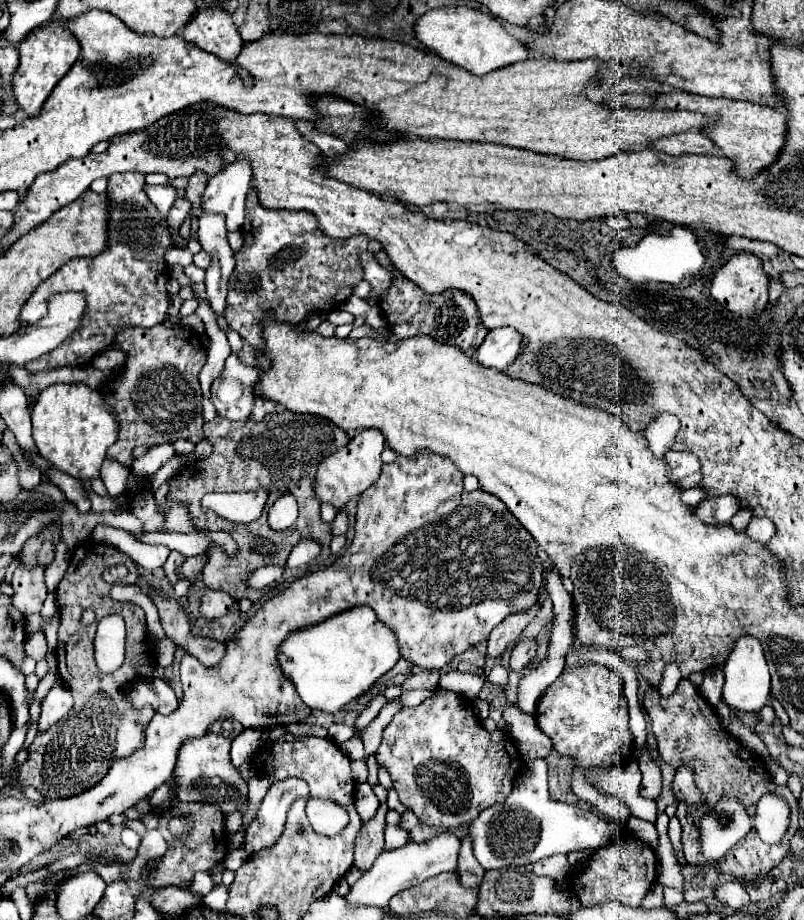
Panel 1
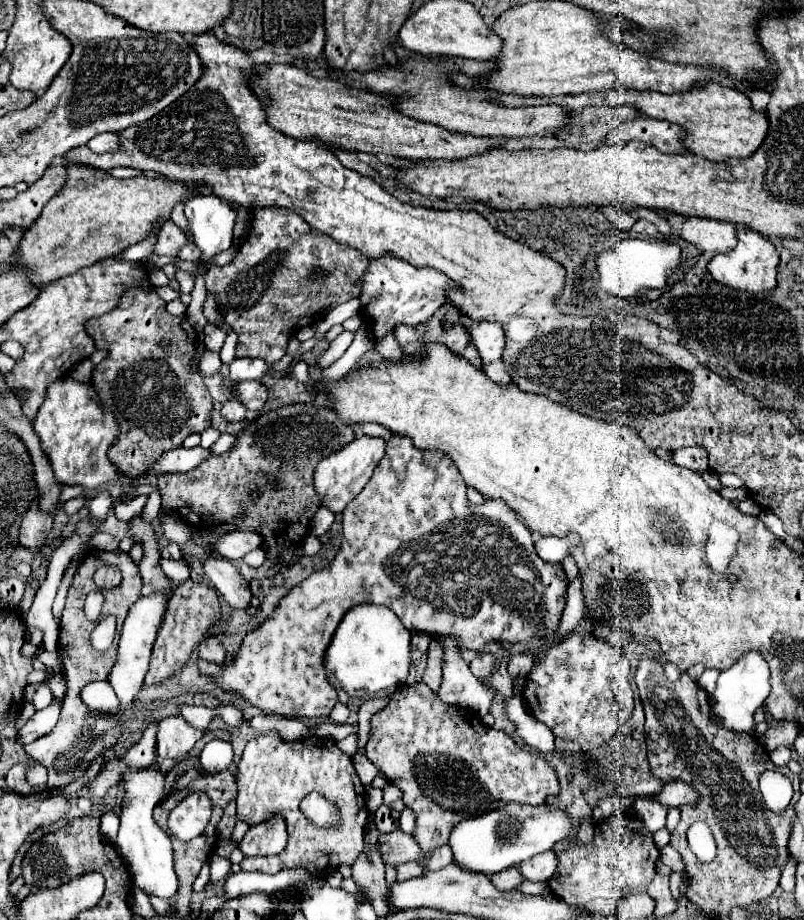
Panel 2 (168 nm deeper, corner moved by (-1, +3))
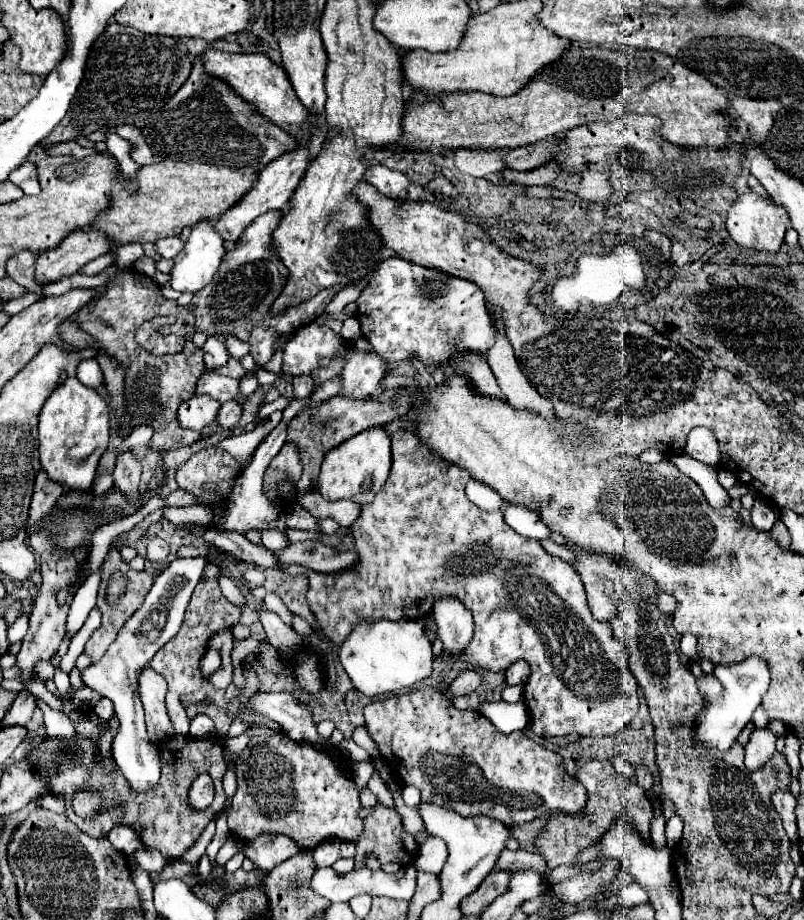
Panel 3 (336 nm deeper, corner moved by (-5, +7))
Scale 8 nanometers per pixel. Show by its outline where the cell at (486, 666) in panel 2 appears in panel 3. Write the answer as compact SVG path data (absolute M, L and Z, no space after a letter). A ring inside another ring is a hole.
M464 669L460 671L460 675L452 681L450 685L450 693L452 695L468 695L472 691L476 691L482 685L482 675L476 669Z

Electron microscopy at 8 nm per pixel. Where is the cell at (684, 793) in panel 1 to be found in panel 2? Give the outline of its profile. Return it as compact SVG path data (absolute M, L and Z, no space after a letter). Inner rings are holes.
M682 781L664 785L662 791L656 795L656 801L662 803L664 807L680 807L686 805L686 801L694 801L694 799L698 799L696 791Z

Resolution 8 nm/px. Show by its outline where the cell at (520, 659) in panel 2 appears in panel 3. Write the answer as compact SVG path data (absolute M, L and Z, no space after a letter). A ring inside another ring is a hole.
M516 661L514 665L510 665L510 669L506 669L506 683L508 685L522 685L526 683L530 677L530 665L526 665L526 661Z

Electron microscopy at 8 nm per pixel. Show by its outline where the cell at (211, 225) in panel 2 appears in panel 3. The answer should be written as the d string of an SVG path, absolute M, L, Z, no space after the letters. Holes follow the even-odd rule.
M198 221L182 253L174 259L174 269L170 271L172 289L196 293L212 281L224 255L224 237L214 229L214 221Z

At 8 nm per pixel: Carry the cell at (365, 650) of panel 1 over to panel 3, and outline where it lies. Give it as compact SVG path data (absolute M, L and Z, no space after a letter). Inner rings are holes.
M424 619L360 621L340 645L340 663L360 693L368 697L400 693L432 673L432 645L424 633Z

